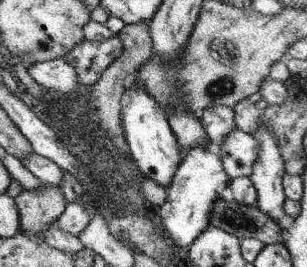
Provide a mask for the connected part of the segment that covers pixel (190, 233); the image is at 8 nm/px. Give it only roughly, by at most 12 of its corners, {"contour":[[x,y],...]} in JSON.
{"contour":[[214,148],[183,154],[158,214],[184,251],[230,176]]}

